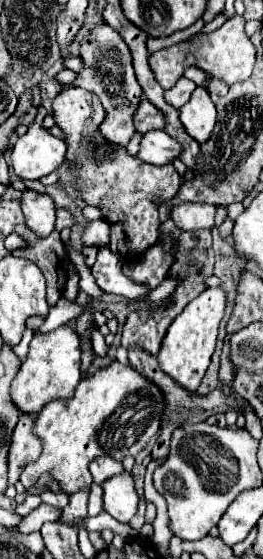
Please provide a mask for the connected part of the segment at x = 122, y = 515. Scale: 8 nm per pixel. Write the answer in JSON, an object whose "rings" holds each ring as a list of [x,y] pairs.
{"rings":[[[128,473],[108,479],[104,485],[104,511],[120,523],[128,523],[138,511],[138,495]]]}

